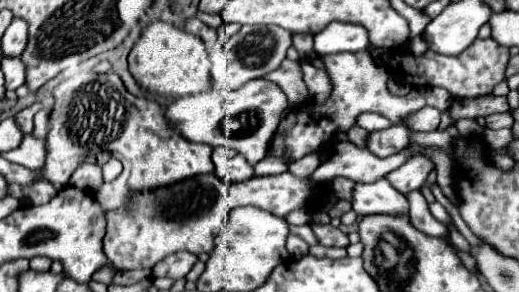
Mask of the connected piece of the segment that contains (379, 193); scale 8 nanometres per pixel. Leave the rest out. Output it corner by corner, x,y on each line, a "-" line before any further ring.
377,179
373,183
355,183
353,187
353,199
351,199
353,211
361,215
369,213
407,213
409,203
405,195
397,193
387,179

